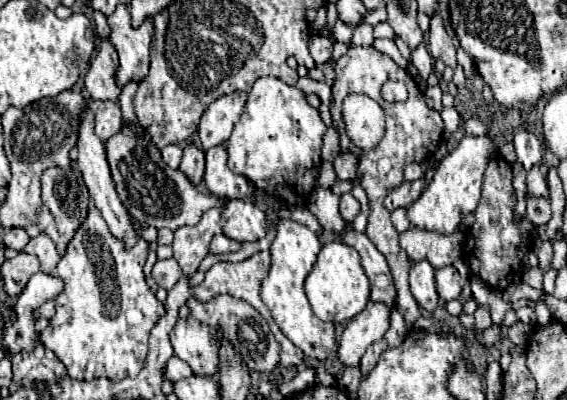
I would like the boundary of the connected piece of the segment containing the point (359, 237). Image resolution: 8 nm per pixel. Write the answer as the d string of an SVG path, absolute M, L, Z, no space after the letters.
M347 224L347 228L343 228L341 242L353 246L361 254L363 270L371 282L371 300L379 300L379 302L393 306L397 292L395 292L393 278L391 278L391 272L389 272L389 266L387 266L383 254L371 244L371 240L365 234L355 232L351 224Z

